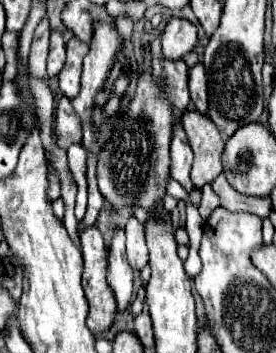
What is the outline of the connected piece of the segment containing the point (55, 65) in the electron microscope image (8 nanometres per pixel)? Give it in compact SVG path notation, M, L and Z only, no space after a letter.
M51 31L51 45L49 45L49 57L47 57L47 73L49 77L59 75L65 63L65 41L59 31Z

